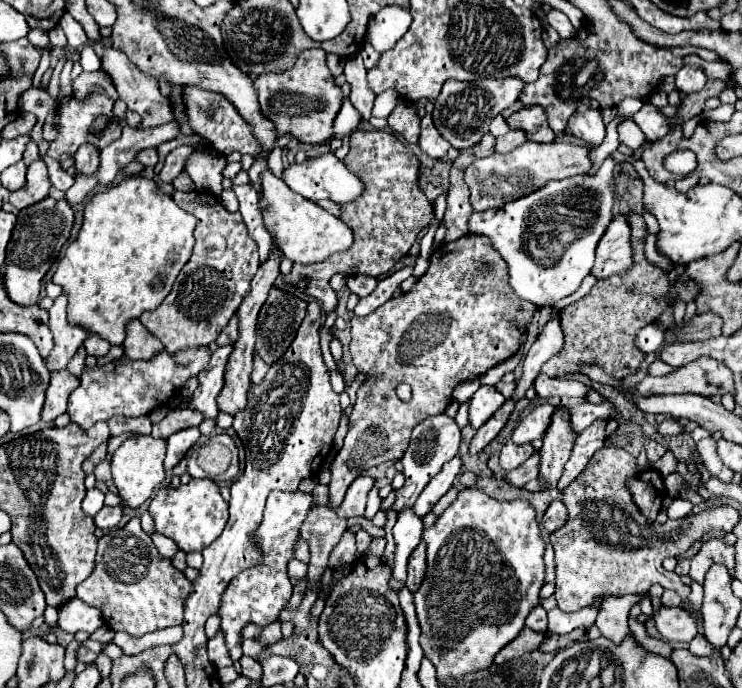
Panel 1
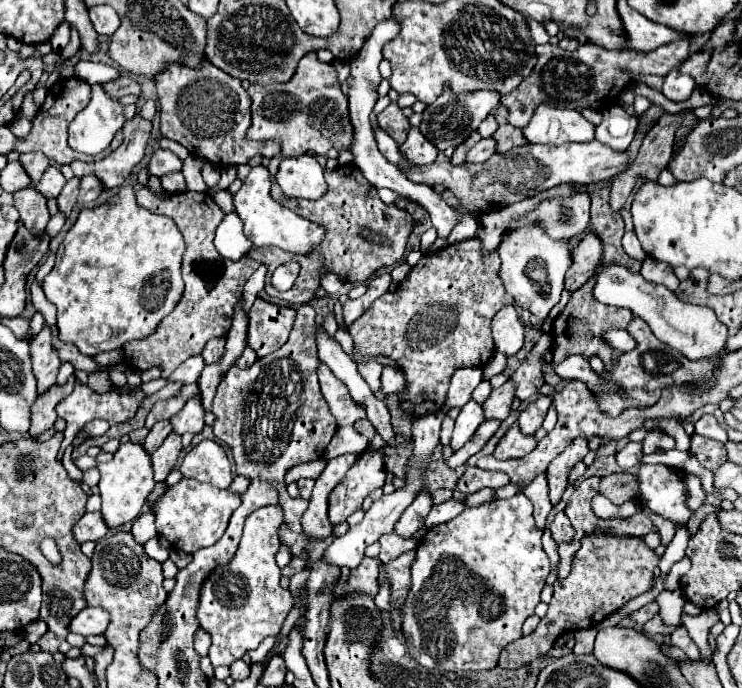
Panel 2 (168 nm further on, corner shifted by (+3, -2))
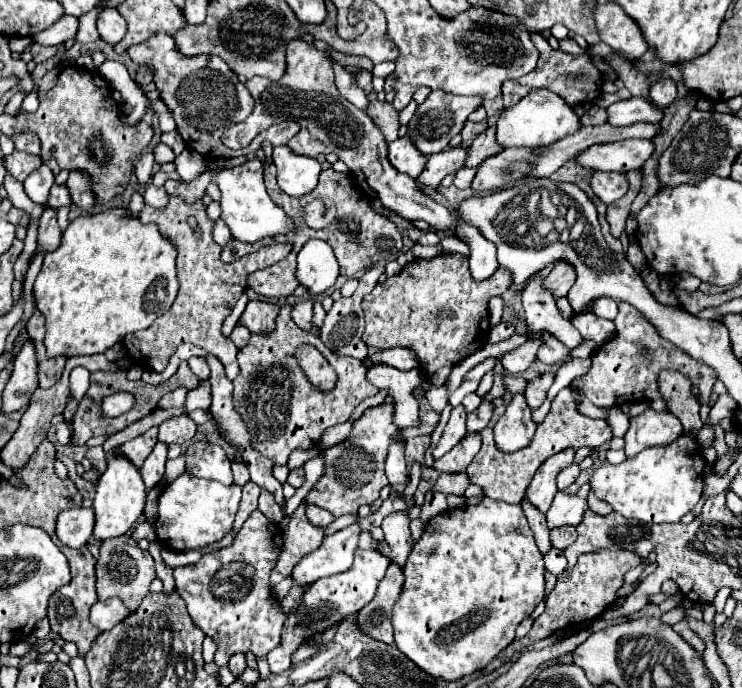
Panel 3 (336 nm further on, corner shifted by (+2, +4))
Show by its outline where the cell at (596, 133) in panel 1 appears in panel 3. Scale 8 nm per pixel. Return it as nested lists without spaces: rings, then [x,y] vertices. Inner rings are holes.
[[[545,89],[531,91],[517,105],[503,109],[495,123],[495,139],[503,149],[505,147],[535,149],[555,143],[557,139],[563,139],[565,135],[571,135],[575,131],[579,131],[579,117],[575,115],[575,111],[559,95],[553,95],[551,91]]]

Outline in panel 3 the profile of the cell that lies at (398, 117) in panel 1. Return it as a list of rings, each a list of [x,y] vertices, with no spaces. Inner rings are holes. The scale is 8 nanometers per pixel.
[[[369,101],[367,105],[367,115],[369,119],[381,129],[381,133],[385,135],[385,141],[393,141],[397,139],[397,131],[399,131],[399,113],[393,111],[393,105],[387,101]]]

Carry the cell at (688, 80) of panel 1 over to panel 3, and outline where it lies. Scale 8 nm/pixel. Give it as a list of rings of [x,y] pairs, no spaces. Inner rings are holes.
[[[663,79],[663,81],[655,83],[649,89],[649,95],[651,95],[651,103],[653,105],[667,107],[677,99],[677,87],[675,87],[675,83],[671,79]]]

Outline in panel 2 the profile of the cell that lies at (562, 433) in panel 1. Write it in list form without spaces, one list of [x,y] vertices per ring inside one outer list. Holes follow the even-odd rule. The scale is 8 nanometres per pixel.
[[[540,473],[526,489],[524,489],[524,495],[532,501],[534,505],[534,519],[536,519],[536,525],[538,529],[544,529],[544,523],[546,523],[546,517],[552,509],[552,503],[550,503],[550,497],[548,497],[548,481],[546,481],[546,473]]]

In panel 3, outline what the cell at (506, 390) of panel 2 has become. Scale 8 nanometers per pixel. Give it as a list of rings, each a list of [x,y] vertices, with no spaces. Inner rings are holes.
[[[481,401],[481,405],[467,415],[467,433],[479,433],[483,431],[493,415],[493,405],[489,401]]]

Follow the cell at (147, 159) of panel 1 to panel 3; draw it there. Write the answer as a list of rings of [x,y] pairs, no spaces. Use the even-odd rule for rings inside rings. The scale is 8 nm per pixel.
[[[159,143],[159,145],[153,149],[153,153],[155,153],[155,163],[159,163],[159,165],[175,161],[175,155],[173,155],[171,147],[165,145],[165,143]]]

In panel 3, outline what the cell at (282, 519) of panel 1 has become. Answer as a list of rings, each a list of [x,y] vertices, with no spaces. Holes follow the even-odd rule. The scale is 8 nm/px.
[[[255,509],[243,523],[231,547],[207,553],[205,563],[177,567],[173,571],[175,591],[185,601],[193,623],[217,643],[215,663],[219,667],[225,667],[233,653],[251,651],[259,657],[277,647],[285,613],[279,611],[279,603],[269,591],[269,575],[281,547],[283,539],[277,525]]]

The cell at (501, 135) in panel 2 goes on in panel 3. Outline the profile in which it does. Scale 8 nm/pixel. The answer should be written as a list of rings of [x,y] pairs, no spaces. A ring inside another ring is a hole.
[[[489,127],[489,129],[483,131],[475,141],[469,143],[465,167],[477,167],[477,165],[481,165],[487,157],[497,155],[499,151],[501,151],[501,145],[493,139],[493,127]]]

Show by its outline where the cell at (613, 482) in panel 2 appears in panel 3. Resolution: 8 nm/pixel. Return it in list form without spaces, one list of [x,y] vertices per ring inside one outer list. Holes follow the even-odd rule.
[[[590,491],[587,497],[587,502],[589,508],[602,516],[605,516],[613,511],[613,508],[608,503],[605,503],[604,501],[601,501],[595,497],[595,494],[593,491]]]

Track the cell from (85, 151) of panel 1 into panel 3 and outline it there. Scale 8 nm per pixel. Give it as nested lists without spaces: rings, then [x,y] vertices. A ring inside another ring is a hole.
[[[55,209],[43,211],[39,217],[39,229],[37,229],[37,253],[51,253],[61,243],[61,229],[57,225]]]

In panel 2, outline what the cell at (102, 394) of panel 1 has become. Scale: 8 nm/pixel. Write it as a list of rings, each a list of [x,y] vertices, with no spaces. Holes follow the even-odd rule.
[[[76,381],[74,391],[58,403],[58,417],[62,417],[66,421],[66,428],[63,432],[64,439],[58,453],[58,460],[62,462],[65,449],[72,444],[77,433],[86,423],[90,423],[94,419],[106,419],[110,425],[124,423],[124,421],[128,421],[128,419],[132,419],[136,415],[136,411],[138,411],[138,407],[140,407],[140,403],[142,403],[144,397],[146,395],[144,395],[144,391],[140,387],[128,387],[128,391],[112,389],[108,393],[96,393],[88,385]]]

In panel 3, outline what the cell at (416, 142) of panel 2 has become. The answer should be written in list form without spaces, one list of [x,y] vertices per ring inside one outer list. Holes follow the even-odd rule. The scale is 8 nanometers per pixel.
[[[401,137],[393,143],[387,145],[389,147],[389,163],[399,171],[399,173],[405,173],[413,179],[417,179],[417,175],[421,173],[421,167],[425,167],[425,157],[415,151],[413,143],[409,141],[409,137]]]

